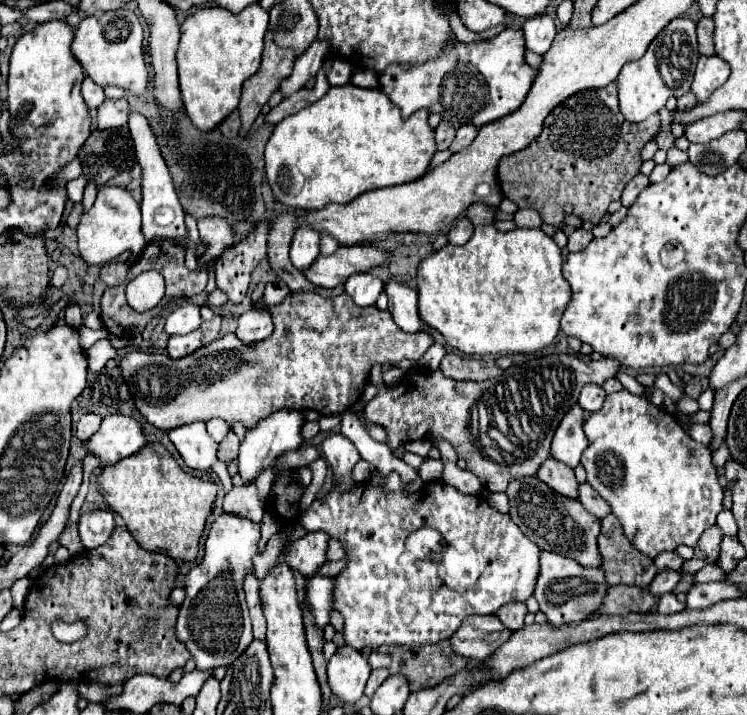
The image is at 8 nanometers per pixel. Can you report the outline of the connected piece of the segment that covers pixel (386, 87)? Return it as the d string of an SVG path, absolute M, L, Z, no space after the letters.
M507 26L493 38L481 38L469 44L457 42L453 48L445 48L441 56L425 60L425 64L393 64L379 74L379 88L401 110L403 118L425 108L431 114L441 114L443 120L459 128L463 124L483 126L515 112L529 94L535 76L537 70L525 62L523 28Z

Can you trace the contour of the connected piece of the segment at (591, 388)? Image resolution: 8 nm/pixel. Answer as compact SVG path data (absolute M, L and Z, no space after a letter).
M587 384L583 390L581 390L581 396L579 396L579 404L583 410L587 412L597 412L601 410L603 406L603 398L605 398L605 390L597 384Z

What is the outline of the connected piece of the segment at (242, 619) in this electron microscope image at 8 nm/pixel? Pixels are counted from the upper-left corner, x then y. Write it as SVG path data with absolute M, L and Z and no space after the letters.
M221 514L207 536L203 560L187 576L187 596L179 610L177 638L187 646L199 670L229 666L253 642L243 580L257 554L259 524L233 514Z

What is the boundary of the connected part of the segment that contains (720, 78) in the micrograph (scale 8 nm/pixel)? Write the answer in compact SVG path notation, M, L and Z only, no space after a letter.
M699 56L695 80L691 84L691 90L695 92L699 102L705 102L715 88L727 82L731 74L729 64L719 56Z

